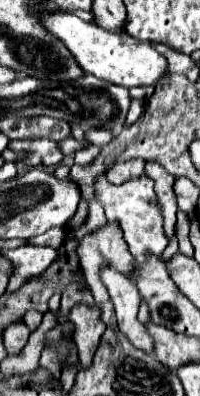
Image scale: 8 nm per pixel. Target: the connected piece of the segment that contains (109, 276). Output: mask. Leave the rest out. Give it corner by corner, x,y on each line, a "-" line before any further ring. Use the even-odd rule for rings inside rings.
105,267
101,271
101,279
107,285
107,291
113,299
115,305
115,315
117,315
117,323
121,333
141,351
145,353
153,353
155,341
153,337
147,333
147,329
143,327
145,323
137,321
137,313
139,313
139,303
141,303
141,295
135,287
135,283
121,275
119,271
115,271
113,267

